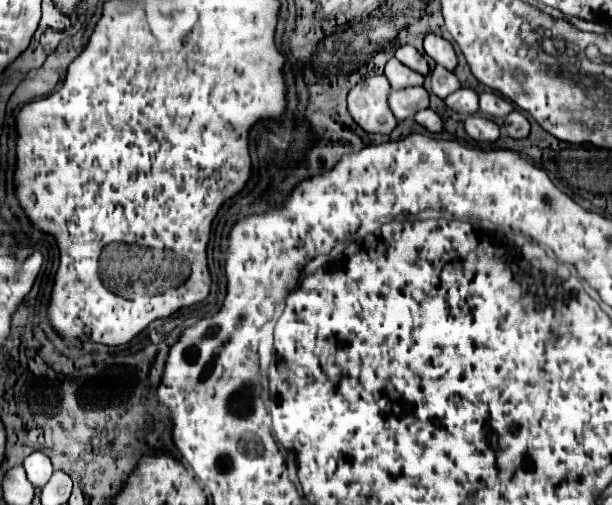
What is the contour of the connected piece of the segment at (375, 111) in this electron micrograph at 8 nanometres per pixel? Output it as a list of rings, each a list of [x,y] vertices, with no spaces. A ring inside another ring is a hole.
[[[371,76],[349,92],[349,112],[365,132],[391,134],[397,126],[397,118],[387,104],[389,92],[391,84],[385,76]]]

